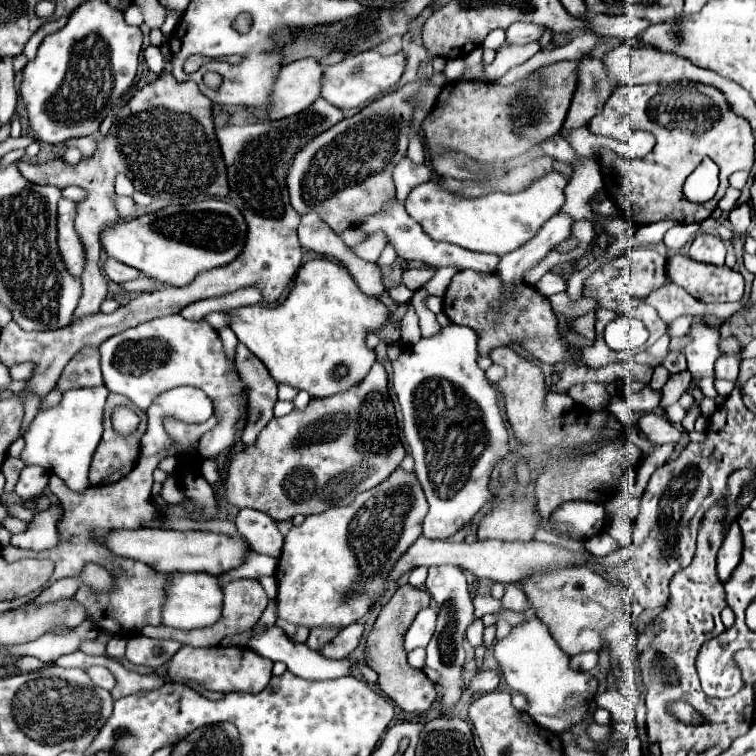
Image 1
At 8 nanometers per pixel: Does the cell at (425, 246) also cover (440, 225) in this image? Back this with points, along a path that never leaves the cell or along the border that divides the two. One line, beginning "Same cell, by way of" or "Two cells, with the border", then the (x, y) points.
Two cells, with the border (404, 202), (407, 213), (433, 239), (459, 245), (459, 247), (472, 252), (495, 254), (500, 258)

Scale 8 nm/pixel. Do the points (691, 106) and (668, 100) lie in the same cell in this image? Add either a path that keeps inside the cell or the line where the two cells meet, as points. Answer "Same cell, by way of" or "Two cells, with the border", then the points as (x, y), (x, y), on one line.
Same cell, by way of (682, 93)

